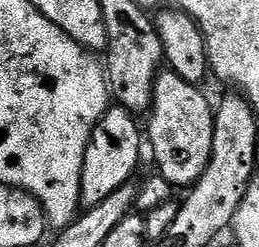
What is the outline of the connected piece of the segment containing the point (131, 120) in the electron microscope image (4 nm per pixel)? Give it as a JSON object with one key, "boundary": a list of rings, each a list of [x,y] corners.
{"boundary":[[[119,105],[109,106],[108,112],[98,121],[88,142],[82,167],[82,193],[80,202],[85,208],[96,207],[106,197],[127,183],[133,182],[132,174],[140,163],[142,127],[136,124],[137,116]]]}

